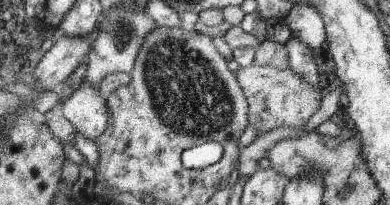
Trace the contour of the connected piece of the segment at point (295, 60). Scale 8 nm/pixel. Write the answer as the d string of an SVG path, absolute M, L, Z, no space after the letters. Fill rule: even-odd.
M293 36L285 45L288 50L288 69L296 72L297 76L301 76L307 84L318 86L320 74L317 66L319 63L316 63L315 59L311 56L310 47Z

